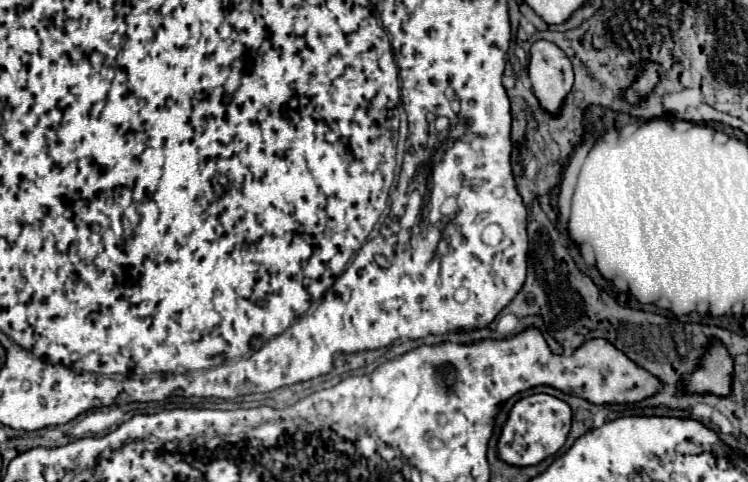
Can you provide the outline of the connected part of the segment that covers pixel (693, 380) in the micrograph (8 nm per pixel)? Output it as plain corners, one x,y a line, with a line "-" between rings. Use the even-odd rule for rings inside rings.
722,344
710,346
702,366
684,378
684,386
690,392
728,394
732,382
732,358

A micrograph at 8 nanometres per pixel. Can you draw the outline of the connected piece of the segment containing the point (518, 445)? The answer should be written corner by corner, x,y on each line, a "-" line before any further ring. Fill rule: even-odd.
532,394
520,398
508,412
508,418
500,430
500,438
496,444
496,454
508,466
536,466
544,458
556,454
570,432
572,410
570,406
550,394

